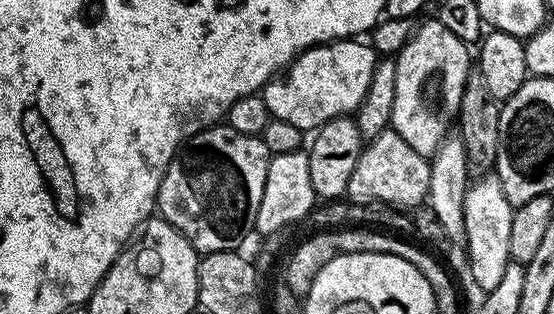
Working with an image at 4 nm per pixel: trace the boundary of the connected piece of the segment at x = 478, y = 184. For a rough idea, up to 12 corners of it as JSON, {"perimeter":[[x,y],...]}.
{"perimeter":[[495,175],[466,191],[467,276],[487,295],[510,264],[513,205]]}

